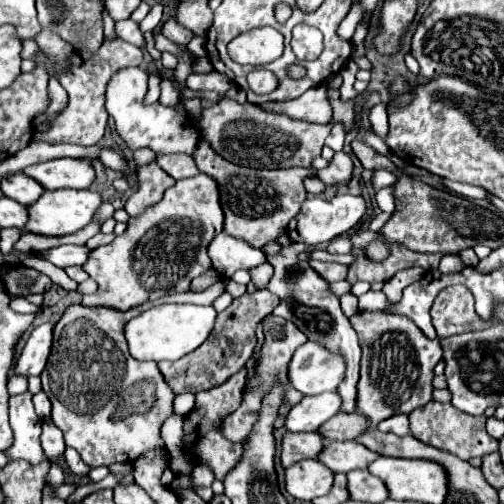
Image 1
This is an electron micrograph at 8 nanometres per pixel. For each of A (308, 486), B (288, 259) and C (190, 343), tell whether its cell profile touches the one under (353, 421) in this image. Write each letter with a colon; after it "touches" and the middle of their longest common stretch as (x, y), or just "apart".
A: apart
B: touches (349, 413)
C: apart

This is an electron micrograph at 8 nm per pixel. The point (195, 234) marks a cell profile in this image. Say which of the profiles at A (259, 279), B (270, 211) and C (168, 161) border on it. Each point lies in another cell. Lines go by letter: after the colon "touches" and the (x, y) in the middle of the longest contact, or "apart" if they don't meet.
A: apart
B: touches (218, 196)
C: touches (187, 178)

